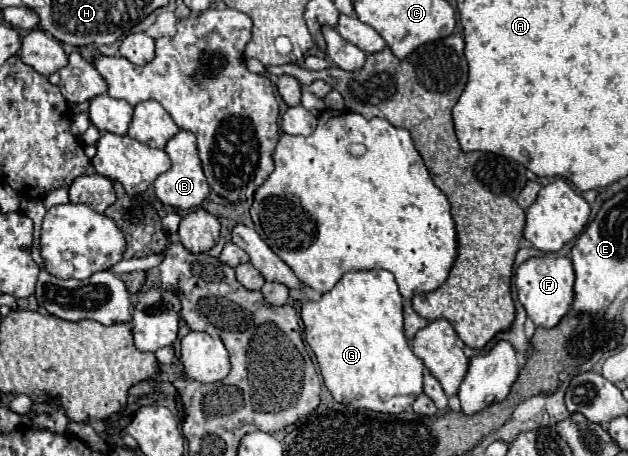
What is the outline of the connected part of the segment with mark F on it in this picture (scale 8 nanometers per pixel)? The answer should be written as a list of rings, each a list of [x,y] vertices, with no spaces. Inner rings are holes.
[[[538,256],[528,258],[516,268],[518,300],[524,306],[534,326],[554,328],[570,310],[574,300],[574,268],[570,258],[564,256]]]

